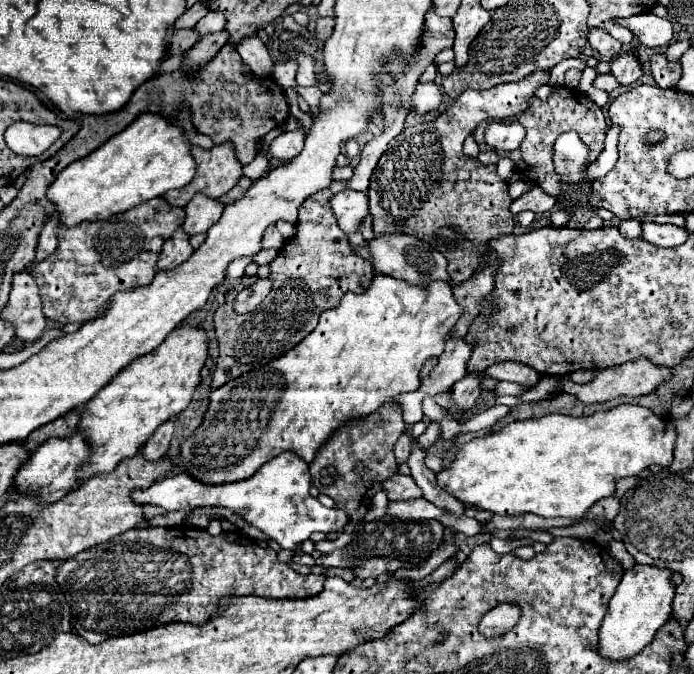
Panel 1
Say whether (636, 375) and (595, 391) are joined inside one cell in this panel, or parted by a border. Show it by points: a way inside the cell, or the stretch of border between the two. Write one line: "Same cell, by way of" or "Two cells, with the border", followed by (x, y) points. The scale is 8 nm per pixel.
Same cell, by way of (616, 383)

